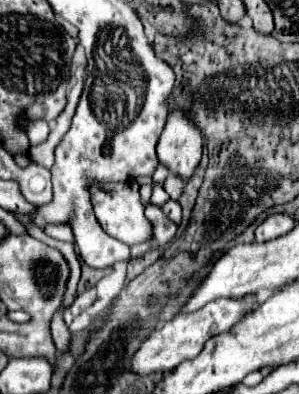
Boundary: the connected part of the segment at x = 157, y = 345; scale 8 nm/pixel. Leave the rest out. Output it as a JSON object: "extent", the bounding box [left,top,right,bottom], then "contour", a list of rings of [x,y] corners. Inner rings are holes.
{"extent":[130,296,254,374],"contour":[[[244,296],[242,300],[220,298],[220,300],[208,302],[204,308],[196,312],[180,312],[176,318],[166,322],[160,330],[154,330],[150,338],[142,342],[140,350],[134,354],[130,362],[130,368],[136,374],[150,374],[156,370],[166,372],[166,370],[174,370],[180,362],[198,356],[204,344],[208,342],[208,338],[232,330],[234,324],[238,324],[244,316],[248,316],[248,312],[254,312],[254,308],[248,308],[248,298],[252,296]]]}

